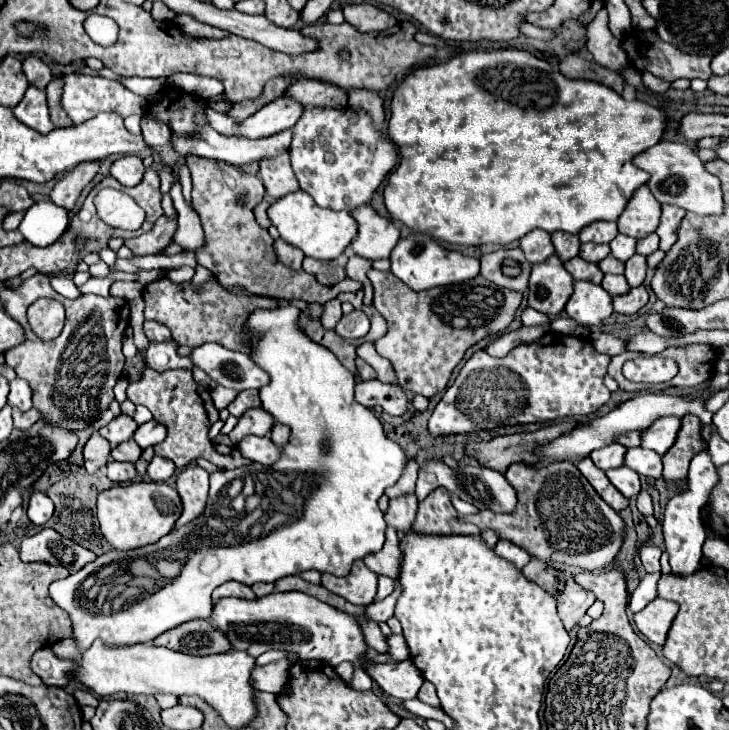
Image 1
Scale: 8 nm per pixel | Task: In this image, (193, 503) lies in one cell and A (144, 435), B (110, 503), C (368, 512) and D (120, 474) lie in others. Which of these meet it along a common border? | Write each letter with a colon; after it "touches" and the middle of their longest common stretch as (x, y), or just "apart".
A: apart
B: touches (182, 507)
C: touches (204, 506)
D: apart

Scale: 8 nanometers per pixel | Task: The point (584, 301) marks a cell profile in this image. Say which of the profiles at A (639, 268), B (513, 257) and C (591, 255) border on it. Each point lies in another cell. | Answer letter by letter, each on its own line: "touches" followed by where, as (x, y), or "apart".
A: apart
B: apart
C: apart

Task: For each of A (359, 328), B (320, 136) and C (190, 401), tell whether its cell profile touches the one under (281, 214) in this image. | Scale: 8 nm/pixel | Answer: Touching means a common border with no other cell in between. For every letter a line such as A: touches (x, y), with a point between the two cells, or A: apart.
A: apart
B: touches (321, 205)
C: apart

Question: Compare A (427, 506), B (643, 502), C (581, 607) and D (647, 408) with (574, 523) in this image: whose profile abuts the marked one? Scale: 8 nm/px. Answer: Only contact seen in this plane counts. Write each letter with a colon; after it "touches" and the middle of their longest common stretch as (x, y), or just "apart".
A: touches (472, 523)
B: apart
C: touches (551, 563)
D: touches (555, 460)

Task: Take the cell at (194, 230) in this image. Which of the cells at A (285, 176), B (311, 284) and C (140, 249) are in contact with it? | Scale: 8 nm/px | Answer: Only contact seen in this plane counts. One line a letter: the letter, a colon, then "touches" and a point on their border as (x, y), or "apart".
A: apart
B: touches (200, 223)
C: touches (176, 229)

